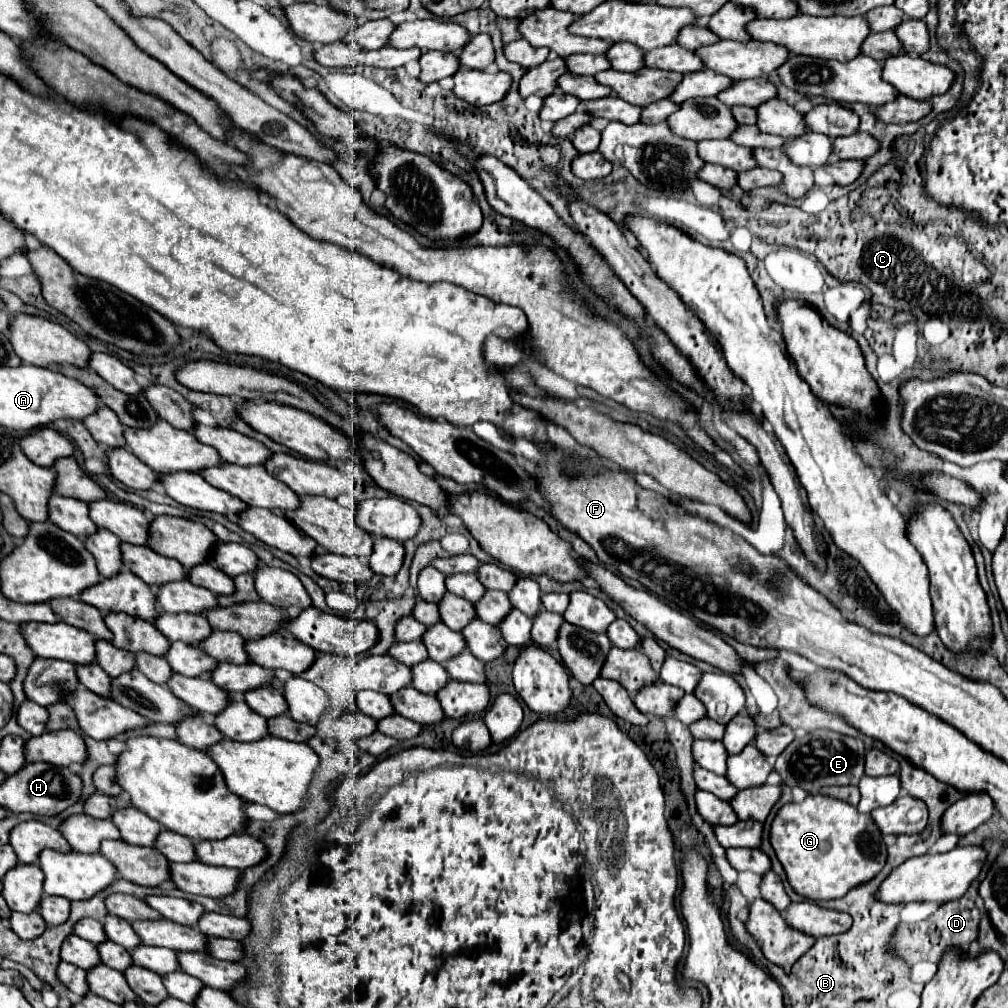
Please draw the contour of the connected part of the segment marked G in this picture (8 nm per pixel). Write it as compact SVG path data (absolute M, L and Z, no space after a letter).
M809 793L801 803L783 805L771 823L769 841L793 891L813 901L845 895L851 887L875 877L887 859L881 831L871 817L821 793Z

